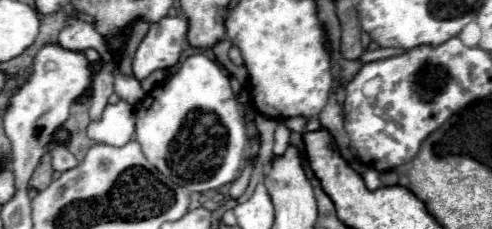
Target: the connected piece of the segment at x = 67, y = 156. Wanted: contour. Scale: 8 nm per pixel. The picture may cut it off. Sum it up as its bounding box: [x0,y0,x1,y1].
[48,142,78,172]

